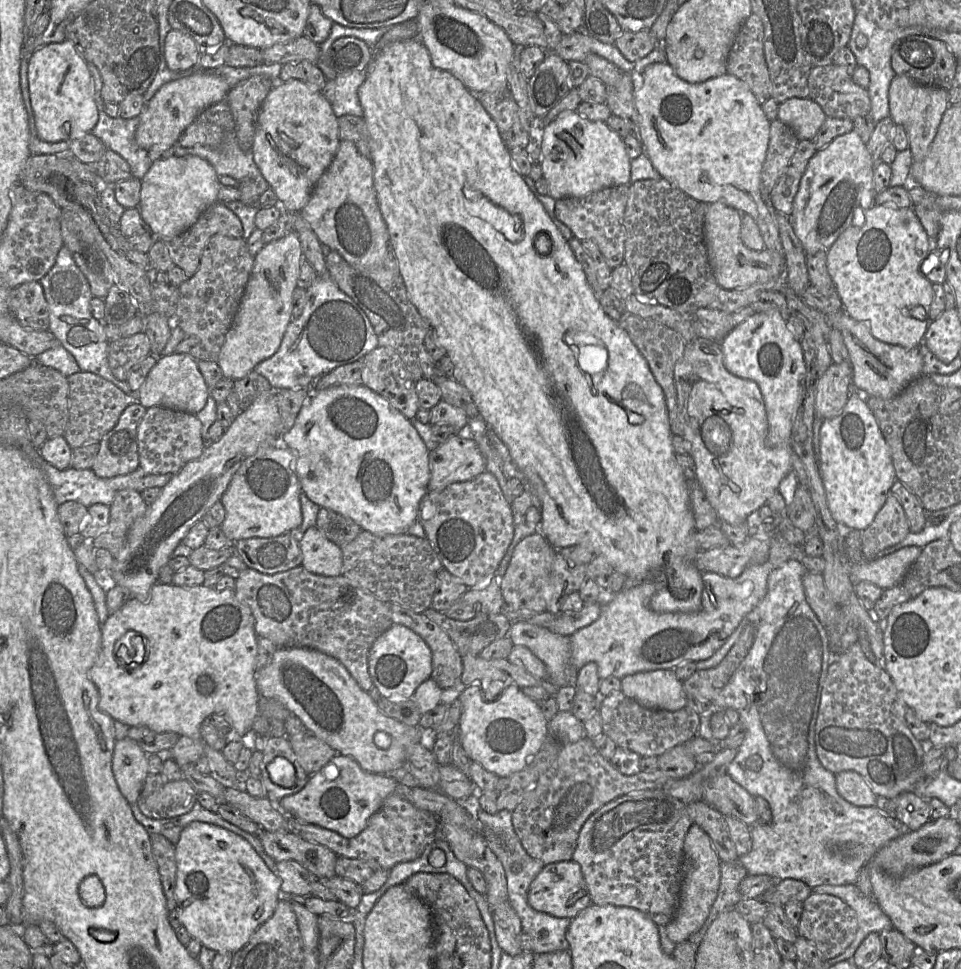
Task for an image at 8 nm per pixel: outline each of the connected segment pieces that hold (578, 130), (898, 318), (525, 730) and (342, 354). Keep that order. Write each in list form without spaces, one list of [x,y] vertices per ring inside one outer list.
[[[577,110],[564,111],[541,128],[540,148],[542,177],[548,183],[548,195],[555,200],[583,197],[630,181],[631,159],[626,153],[622,137],[605,122],[590,121]]]
[[[874,205],[866,210],[857,207],[853,224],[827,251],[827,270],[843,303],[843,309],[854,320],[865,324],[879,341],[913,349],[923,344],[928,325],[932,321],[929,317],[933,301],[932,282],[922,272],[922,265],[929,254],[928,235],[912,207]]]
[[[472,684],[465,688],[459,696],[461,702],[461,716],[457,727],[461,745],[471,761],[479,763],[487,771],[499,777],[508,777],[526,767],[542,747],[548,735],[548,721],[544,717],[540,706],[526,697],[515,684],[506,686],[499,697],[488,702],[484,699],[479,684]]]
[[[317,275],[306,289],[302,314],[288,324],[279,349],[254,370],[265,377],[275,390],[308,389],[322,375],[363,359],[377,346],[377,335],[365,312],[329,275]]]

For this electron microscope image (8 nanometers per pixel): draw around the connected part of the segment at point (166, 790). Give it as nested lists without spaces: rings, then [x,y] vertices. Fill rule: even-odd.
[[[149,773],[137,803],[149,818],[174,818],[190,812],[197,796],[198,792],[186,779],[169,781],[162,773]]]

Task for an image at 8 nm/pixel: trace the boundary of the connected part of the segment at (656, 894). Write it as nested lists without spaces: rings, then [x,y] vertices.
[[[661,789],[631,792],[594,812],[580,830],[571,859],[581,867],[592,904],[632,907],[665,927],[678,906],[684,839],[692,824],[686,803]]]

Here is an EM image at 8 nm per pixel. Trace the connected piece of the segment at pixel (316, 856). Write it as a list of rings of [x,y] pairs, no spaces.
[[[263,830],[258,838],[266,853],[276,862],[294,860],[319,880],[336,876],[335,865],[338,856],[325,846],[302,839],[291,832]]]

